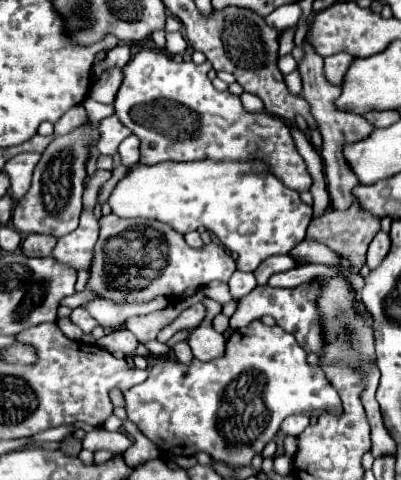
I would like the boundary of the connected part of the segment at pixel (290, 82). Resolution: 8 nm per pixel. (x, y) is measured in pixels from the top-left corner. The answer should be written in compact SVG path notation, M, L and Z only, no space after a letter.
M297 70L285 76L285 84L287 84L287 88L289 88L291 94L301 94L303 92L303 88L301 88L301 76L299 76Z

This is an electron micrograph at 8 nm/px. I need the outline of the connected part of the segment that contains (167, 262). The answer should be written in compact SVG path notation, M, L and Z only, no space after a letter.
M109 214L99 220L99 226L101 230L93 248L87 288L99 298L115 304L145 304L157 296L173 298L173 288L177 286L193 286L197 282L199 286L205 286L211 280L227 282L237 270L235 260L219 244L211 242L201 250L193 250L181 234L157 220L125 220Z

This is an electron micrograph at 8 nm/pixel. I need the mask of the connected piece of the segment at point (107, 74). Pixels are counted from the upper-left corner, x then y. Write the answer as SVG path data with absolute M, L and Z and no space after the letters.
M107 68L99 78L97 82L93 84L89 96L97 102L103 102L103 104L111 104L119 86L123 82L123 70L121 68Z

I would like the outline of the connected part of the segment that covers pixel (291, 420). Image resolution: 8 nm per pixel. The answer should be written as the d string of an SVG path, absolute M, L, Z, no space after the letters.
M289 416L281 424L281 430L283 430L283 434L299 436L307 426L309 426L309 418L305 418L305 416Z

